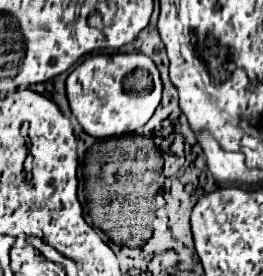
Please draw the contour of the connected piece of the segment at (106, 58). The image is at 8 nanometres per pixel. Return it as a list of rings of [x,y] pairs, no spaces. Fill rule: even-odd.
[[[142,53],[92,55],[68,75],[66,93],[82,129],[92,137],[104,139],[144,127],[160,103],[162,81],[154,61]]]

